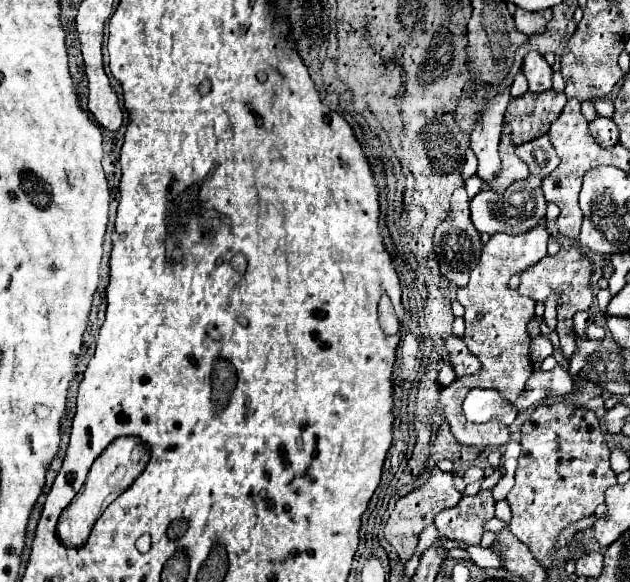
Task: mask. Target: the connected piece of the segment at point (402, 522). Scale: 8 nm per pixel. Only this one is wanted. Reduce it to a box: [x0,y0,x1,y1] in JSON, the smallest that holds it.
[385,468,463,564]

